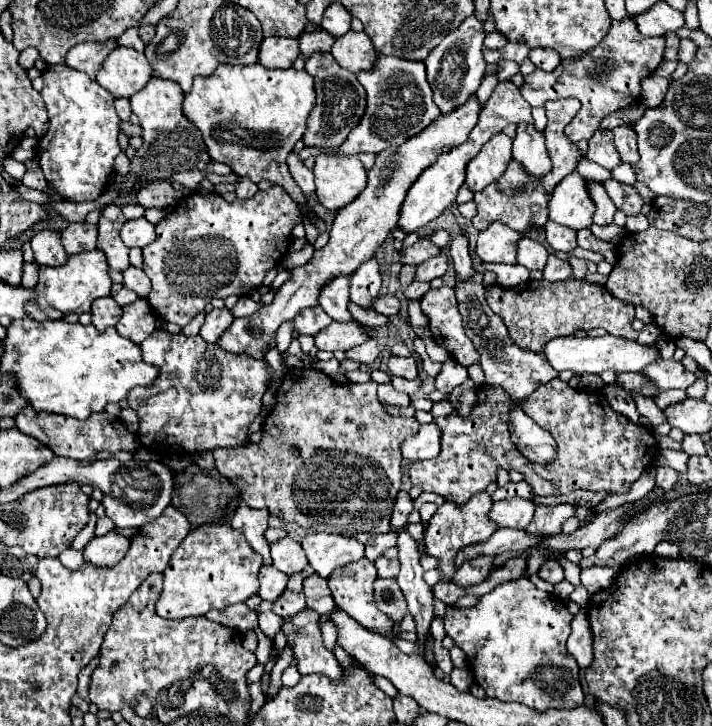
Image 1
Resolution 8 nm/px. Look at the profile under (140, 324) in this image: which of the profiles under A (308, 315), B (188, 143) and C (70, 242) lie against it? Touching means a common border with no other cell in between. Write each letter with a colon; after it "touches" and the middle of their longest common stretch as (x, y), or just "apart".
A: apart
B: apart
C: apart

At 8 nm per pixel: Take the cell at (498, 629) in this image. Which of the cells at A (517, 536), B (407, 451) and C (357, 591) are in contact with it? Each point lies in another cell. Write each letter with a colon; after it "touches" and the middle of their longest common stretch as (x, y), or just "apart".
A: apart
B: apart
C: apart

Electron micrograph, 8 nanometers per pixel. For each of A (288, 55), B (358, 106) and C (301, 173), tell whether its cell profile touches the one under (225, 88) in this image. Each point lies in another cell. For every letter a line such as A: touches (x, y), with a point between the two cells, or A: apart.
A: touches (273, 68)
B: touches (313, 102)
C: touches (291, 174)

